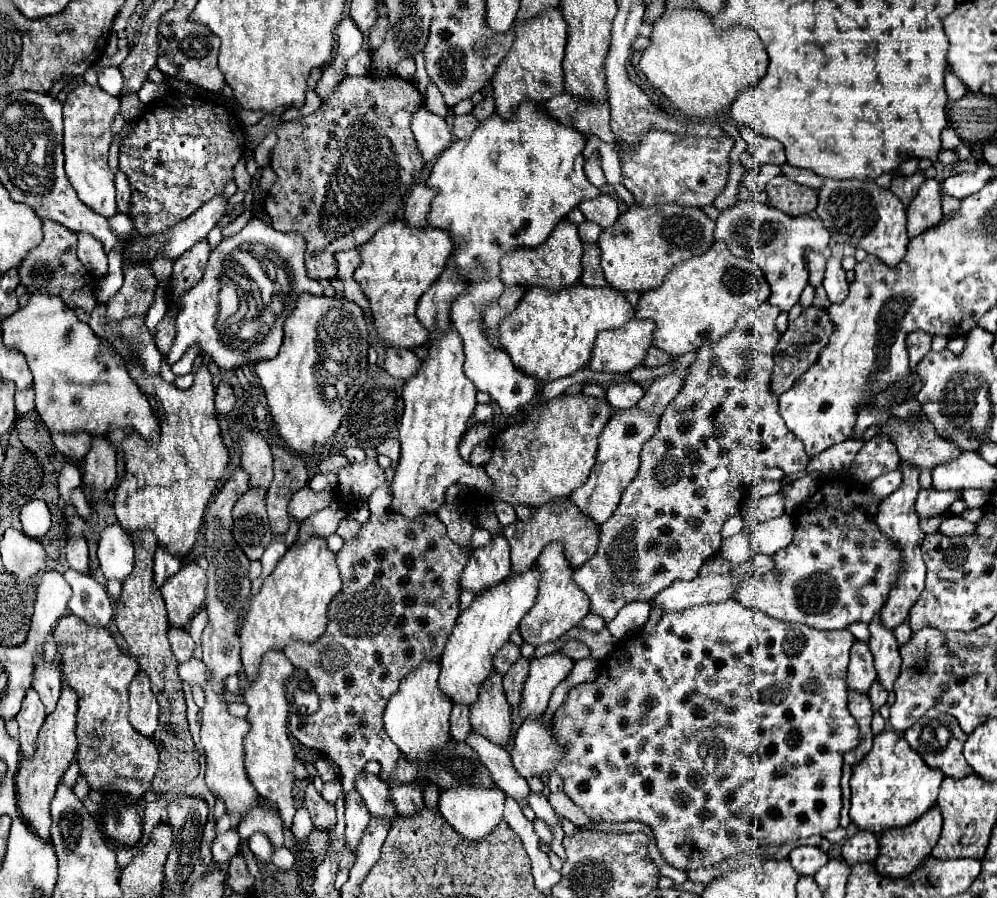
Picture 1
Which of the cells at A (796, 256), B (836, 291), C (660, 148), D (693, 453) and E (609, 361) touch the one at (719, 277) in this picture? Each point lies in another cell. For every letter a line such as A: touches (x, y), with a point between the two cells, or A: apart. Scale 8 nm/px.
A: touches (751, 260)
B: apart
C: apart
D: touches (732, 328)
E: touches (654, 326)

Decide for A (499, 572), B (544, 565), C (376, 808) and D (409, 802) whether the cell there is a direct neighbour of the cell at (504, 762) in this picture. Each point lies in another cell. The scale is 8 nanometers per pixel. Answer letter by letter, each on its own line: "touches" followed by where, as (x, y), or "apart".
A: apart
B: apart
C: apart
D: apart

